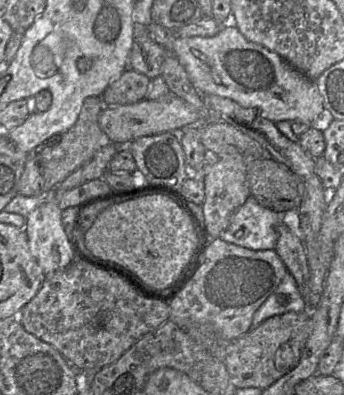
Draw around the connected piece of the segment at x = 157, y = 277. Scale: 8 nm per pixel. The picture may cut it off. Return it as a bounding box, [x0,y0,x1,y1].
[84,193,197,292]

